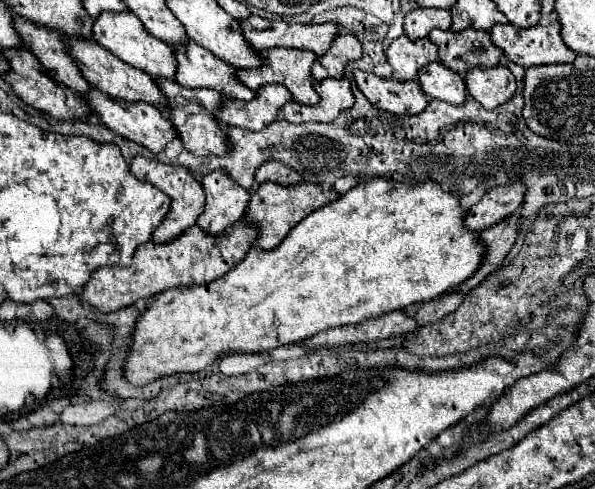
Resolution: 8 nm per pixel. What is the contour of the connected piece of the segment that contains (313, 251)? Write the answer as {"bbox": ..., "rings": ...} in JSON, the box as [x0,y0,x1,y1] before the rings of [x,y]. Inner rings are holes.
{"bbox":[121,179,483,385],"rings":[[[371,179],[367,183],[359,183],[353,189],[349,189],[343,197],[339,197],[337,201],[327,203],[325,207],[317,209],[313,215],[305,217],[297,227],[293,227],[289,231],[289,235],[283,239],[283,243],[279,247],[275,247],[271,251],[261,251],[259,247],[251,247],[249,253],[245,255],[245,259],[239,261],[223,277],[219,277],[211,283],[205,283],[205,285],[197,285],[193,289],[171,289],[171,291],[159,293],[157,297],[151,297],[149,305],[145,307],[145,311],[139,315],[139,319],[135,323],[133,339],[127,349],[127,359],[121,367],[123,377],[131,385],[147,385],[149,381],[155,381],[165,375],[199,373],[201,369],[213,365],[221,355],[227,355],[227,353],[261,353],[267,349],[275,349],[281,345],[291,345],[291,343],[309,339],[309,337],[317,335],[319,331],[325,331],[331,327],[341,327],[341,325],[349,325],[349,323],[355,325],[355,323],[361,323],[361,321],[367,321],[373,317],[383,317],[385,313],[391,313],[397,309],[405,309],[411,303],[437,299],[443,293],[447,293],[449,289],[467,281],[475,273],[475,269],[479,267],[479,263],[483,259],[483,245],[471,231],[463,229],[463,217],[465,217],[465,211],[459,207],[459,197],[453,193],[441,191],[441,187],[431,181],[415,185],[415,187],[409,187],[403,183],[391,183],[385,179]]]}

